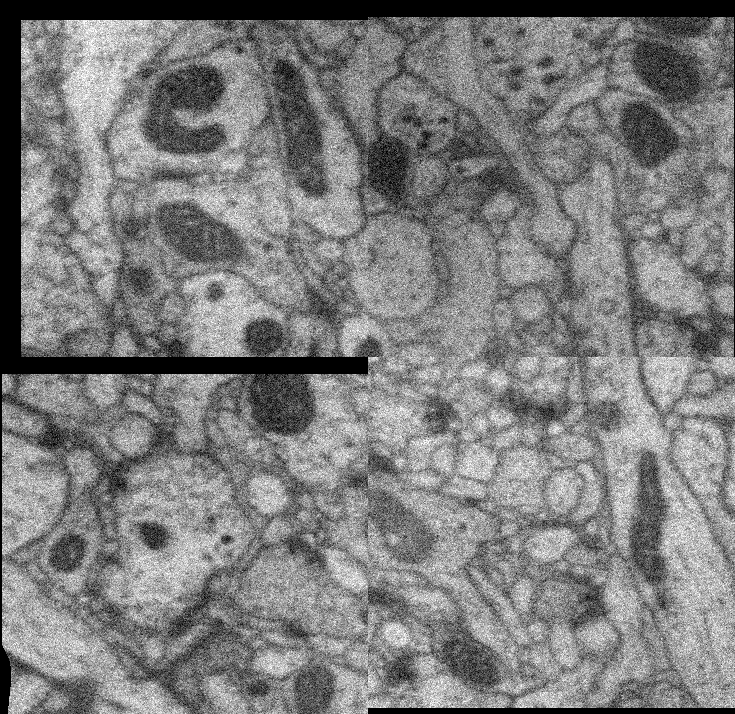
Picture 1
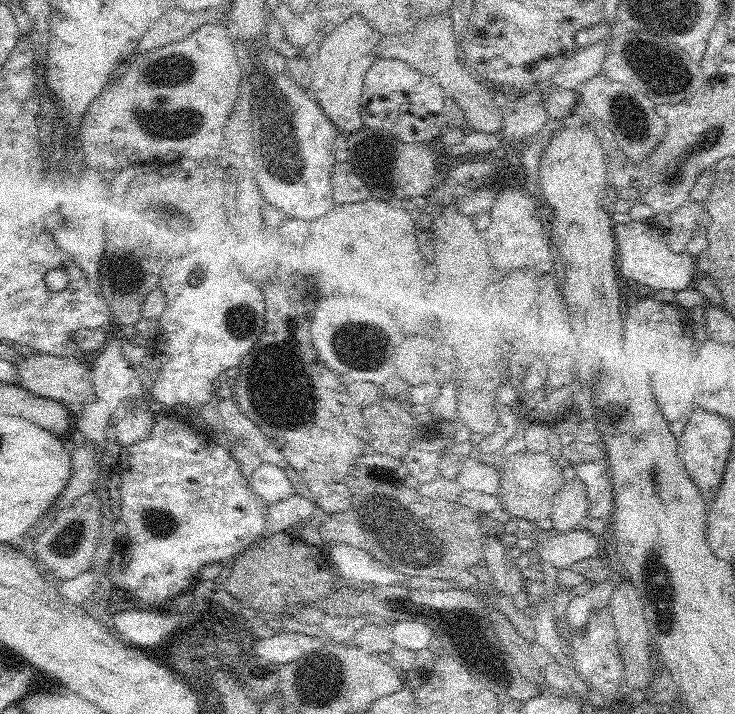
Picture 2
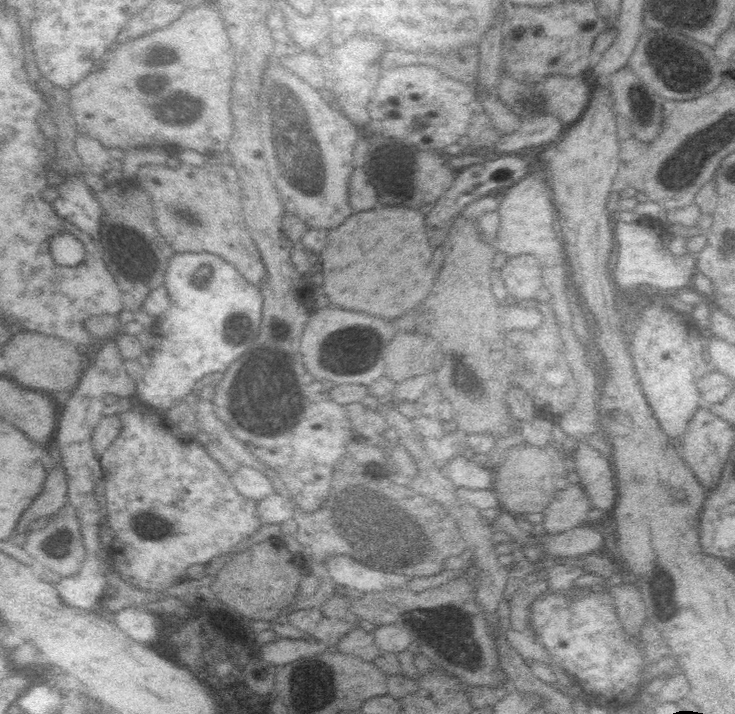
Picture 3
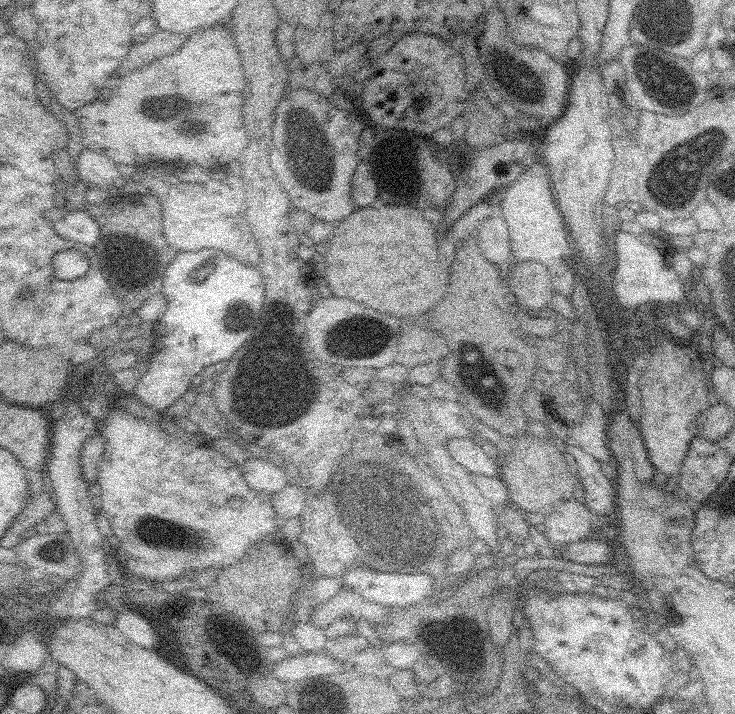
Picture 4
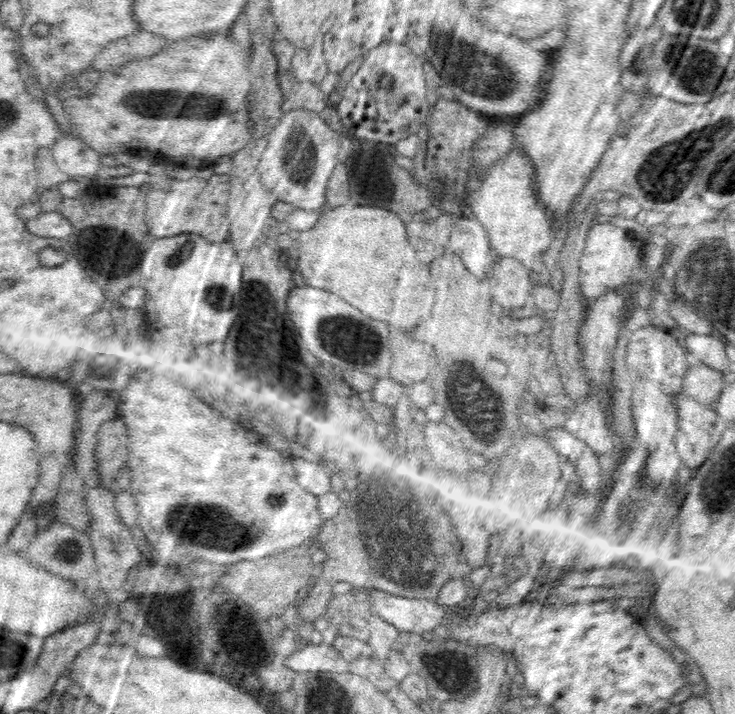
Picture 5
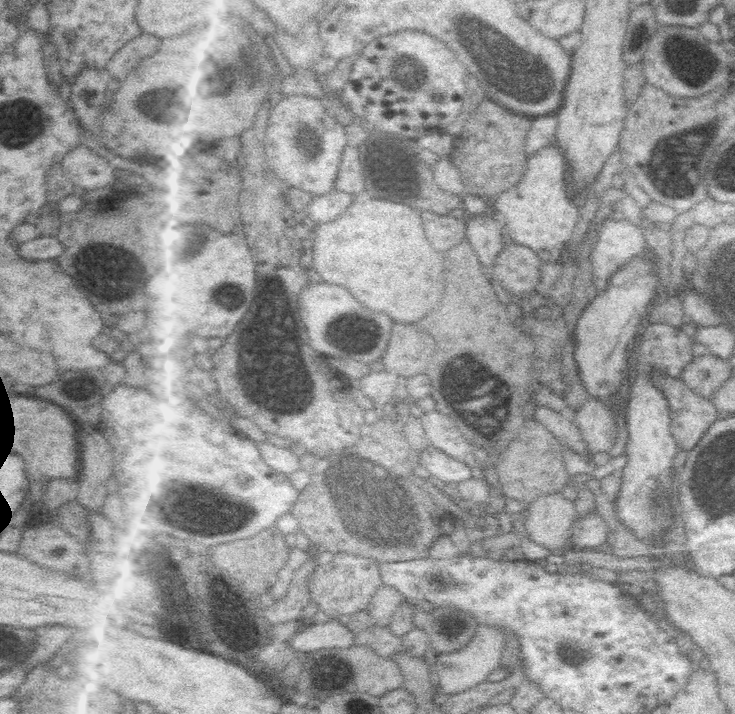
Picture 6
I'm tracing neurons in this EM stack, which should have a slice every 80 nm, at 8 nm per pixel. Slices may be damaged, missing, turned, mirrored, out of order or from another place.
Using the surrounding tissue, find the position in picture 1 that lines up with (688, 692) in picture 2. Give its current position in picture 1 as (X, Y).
(688, 676)

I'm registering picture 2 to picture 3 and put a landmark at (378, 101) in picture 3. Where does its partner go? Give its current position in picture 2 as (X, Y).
(359, 98)

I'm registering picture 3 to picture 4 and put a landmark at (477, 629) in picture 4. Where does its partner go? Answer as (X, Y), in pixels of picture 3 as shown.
(466, 616)

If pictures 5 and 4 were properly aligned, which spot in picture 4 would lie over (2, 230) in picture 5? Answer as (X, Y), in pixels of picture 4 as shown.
(25, 236)

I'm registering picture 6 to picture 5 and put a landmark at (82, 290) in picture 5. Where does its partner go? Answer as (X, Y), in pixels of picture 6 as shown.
(80, 312)

